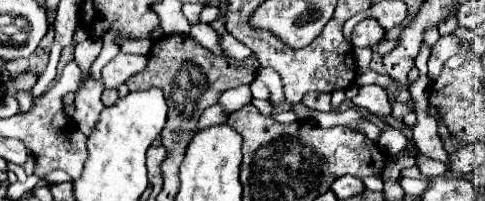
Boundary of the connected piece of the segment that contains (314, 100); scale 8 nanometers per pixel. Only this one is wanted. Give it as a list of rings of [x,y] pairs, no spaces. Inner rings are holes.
[[[309,92],[303,97],[303,104],[313,110],[329,112],[331,110],[331,95],[330,93]]]

